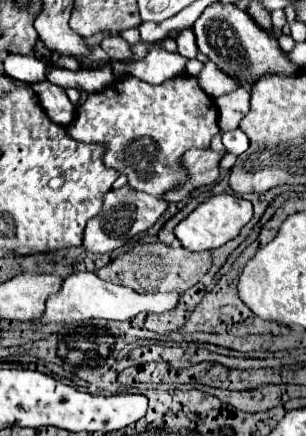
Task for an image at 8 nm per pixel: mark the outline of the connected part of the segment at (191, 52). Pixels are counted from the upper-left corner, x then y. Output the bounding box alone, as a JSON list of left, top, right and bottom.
[176,29,198,59]

